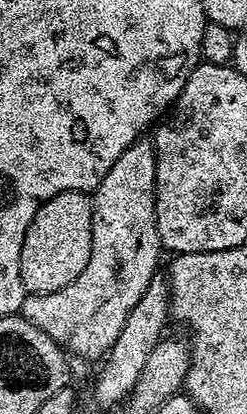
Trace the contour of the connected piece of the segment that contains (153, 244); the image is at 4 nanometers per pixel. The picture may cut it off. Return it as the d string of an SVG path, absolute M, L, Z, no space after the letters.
M138 141L132 143L127 149L123 149L123 153L119 153L119 157L115 161L115 165L111 165L111 169L107 169L107 173L103 177L103 181L92 192L93 205L93 228L91 229L91 253L90 260L87 261L86 268L69 285L59 289L57 292L47 292L46 295L26 294L21 300L21 310L19 312L22 319L26 319L31 325L35 325L35 329L39 329L43 333L47 333L47 337L51 337L64 349L70 356L78 355L81 359L97 359L108 355L109 351L115 345L115 341L119 337L119 333L123 329L123 325L127 321L127 313L131 313L131 309L135 309L135 305L139 301L139 297L143 297L143 293L147 289L147 285L158 274L157 262L163 256L163 248L161 238L157 232L157 214L155 213L155 173L157 172L157 154L153 151L152 142Z

